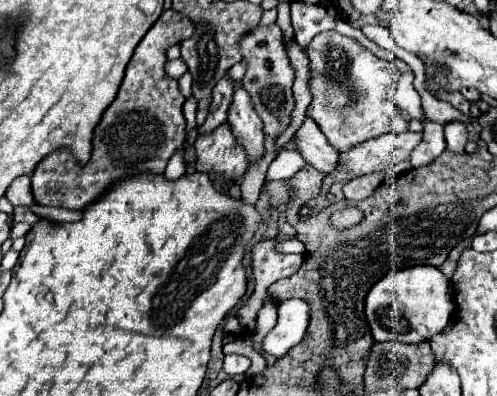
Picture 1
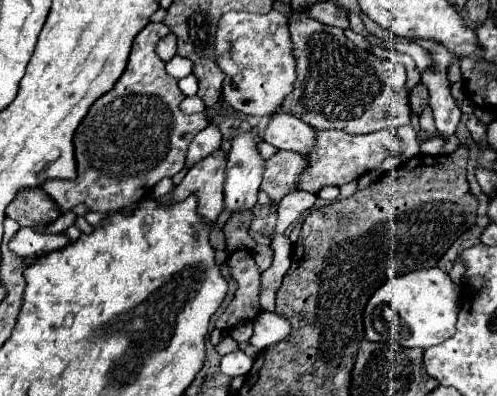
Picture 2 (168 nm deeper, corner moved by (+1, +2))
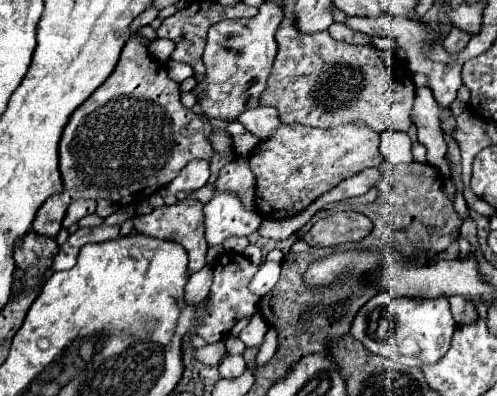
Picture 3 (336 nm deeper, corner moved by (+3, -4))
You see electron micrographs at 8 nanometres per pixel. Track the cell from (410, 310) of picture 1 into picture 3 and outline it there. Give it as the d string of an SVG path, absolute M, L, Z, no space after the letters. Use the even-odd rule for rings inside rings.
M379 291L353 319L351 335L361 341L369 351L393 359L395 363L421 367L423 363L439 361L451 345L451 337L455 331L455 319L449 311L447 297L421 299L421 297L393 297L387 291ZM409 339L415 341L415 355L409 357Z

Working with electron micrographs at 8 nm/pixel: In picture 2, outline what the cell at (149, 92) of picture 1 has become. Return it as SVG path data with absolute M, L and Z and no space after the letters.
M149 23L145 25L131 47L129 63L119 81L113 85L111 91L107 91L103 97L91 105L87 111L87 117L81 121L79 129L75 131L75 161L77 161L78 175L73 181L53 179L45 181L41 187L59 207L61 213L73 209L79 203L85 203L91 207L91 211L115 211L123 205L131 205L135 201L141 201L149 195L151 187L161 181L163 177L173 177L183 169L185 153L193 137L209 125L209 119L205 113L199 115L185 115L179 109L179 103L185 99L181 89L177 87L177 79L169 77L165 73L165 63L155 55L155 45L161 37L169 33L169 27L163 23Z

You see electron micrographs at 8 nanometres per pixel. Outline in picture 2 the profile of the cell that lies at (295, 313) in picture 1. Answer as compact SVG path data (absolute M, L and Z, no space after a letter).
M261 311L259 317L255 317L255 323L253 323L253 335L249 339L249 343L253 347L257 347L259 351L283 341L291 331L291 323L277 315L277 313L267 313L267 311Z

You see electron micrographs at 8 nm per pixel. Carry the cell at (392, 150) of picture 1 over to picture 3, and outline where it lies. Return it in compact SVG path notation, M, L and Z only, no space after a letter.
M281 125L273 139L259 143L251 157L251 171L257 179L257 213L263 219L285 219L311 205L325 191L337 187L355 173L381 165L379 133L365 125L341 125L335 129L313 129L305 125Z

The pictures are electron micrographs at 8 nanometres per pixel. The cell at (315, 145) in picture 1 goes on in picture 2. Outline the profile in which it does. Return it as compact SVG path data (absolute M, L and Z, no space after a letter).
M279 111L277 117L269 117L263 139L277 149L307 155L315 147L315 129L291 113Z

